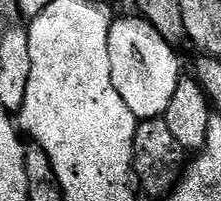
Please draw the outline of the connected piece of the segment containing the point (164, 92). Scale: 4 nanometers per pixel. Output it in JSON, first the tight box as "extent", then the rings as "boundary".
{"extent":[109,18,183,121],"boundary":[[[114,18],[109,30],[111,81],[115,81],[119,97],[123,97],[127,109],[131,109],[131,113],[139,121],[160,119],[164,116],[167,105],[171,105],[175,85],[179,85],[183,77],[181,63],[177,60],[176,53],[175,47],[169,44],[145,18]]]}

